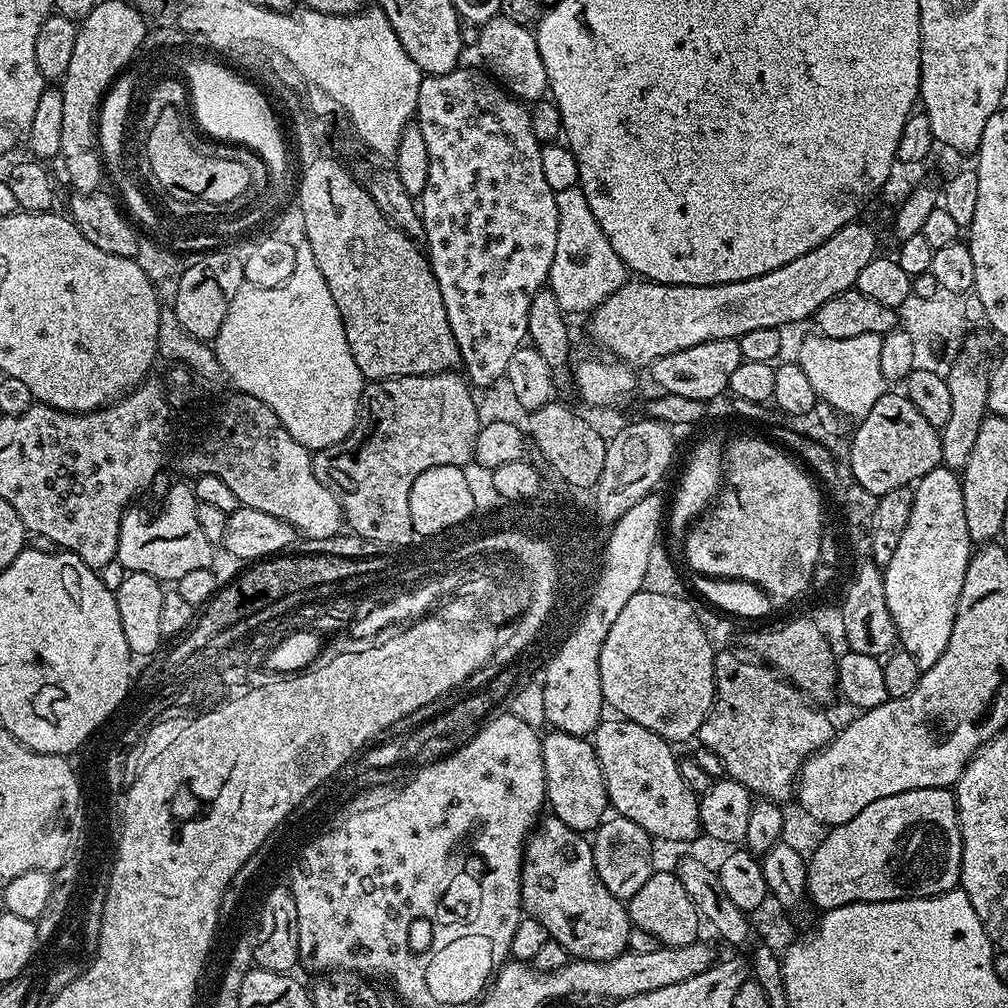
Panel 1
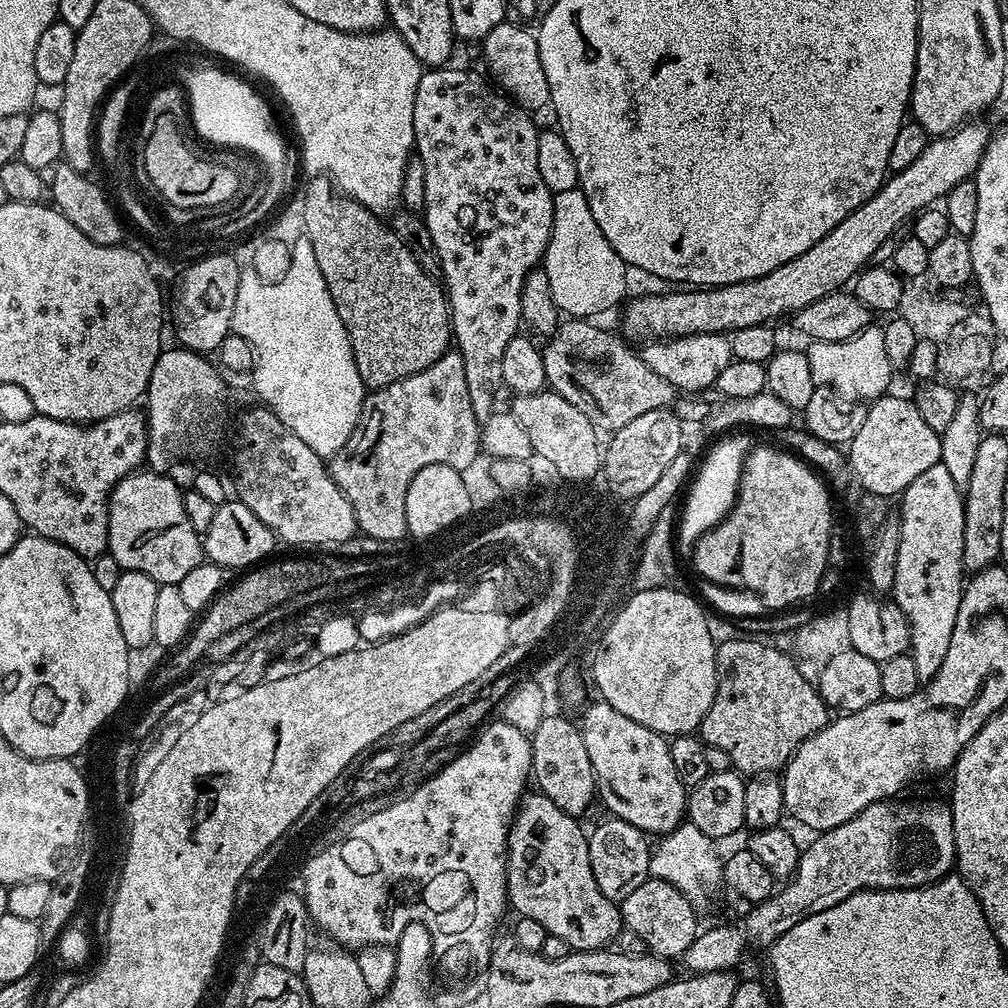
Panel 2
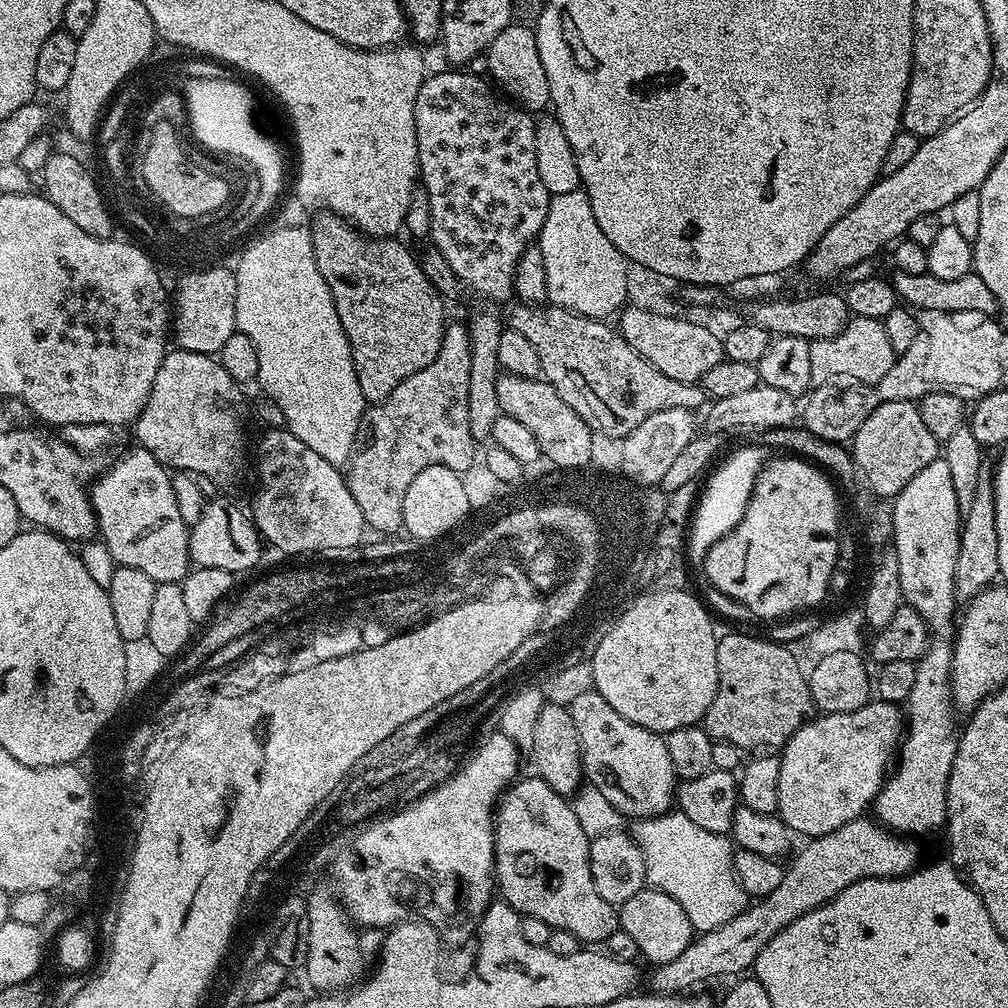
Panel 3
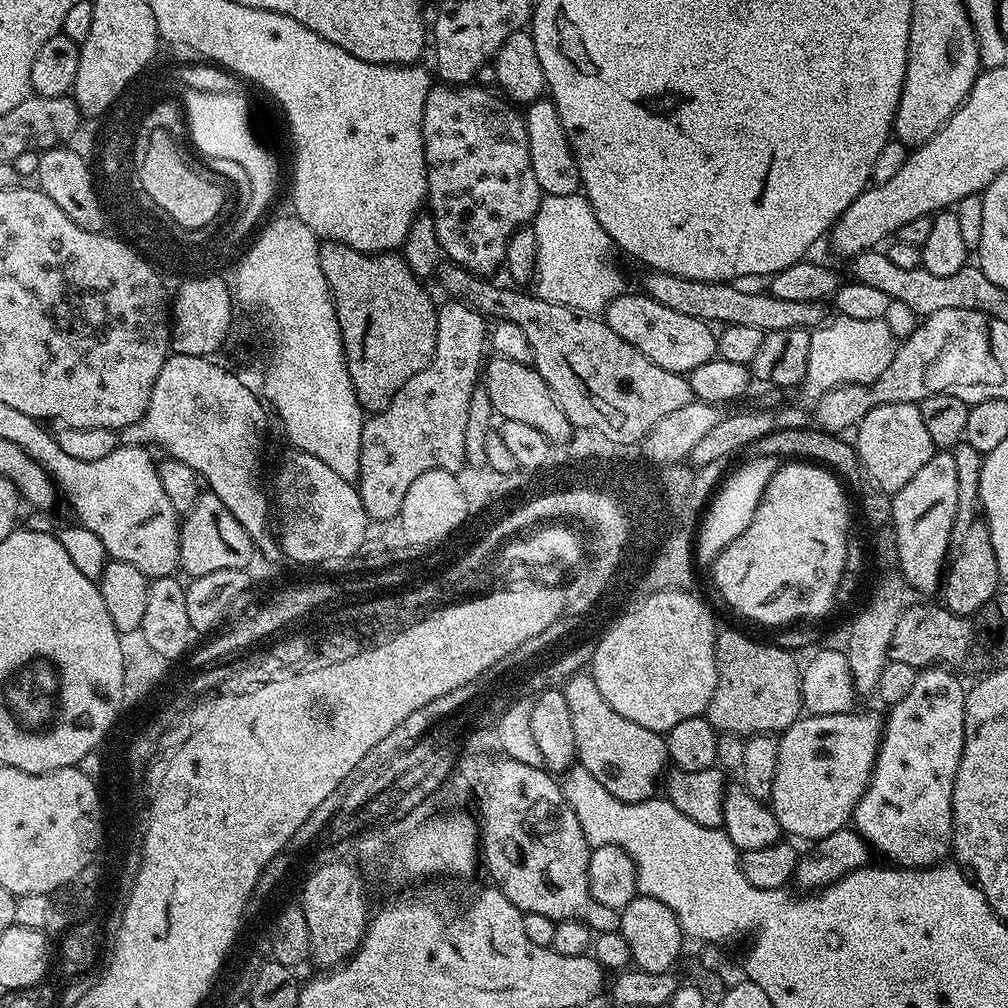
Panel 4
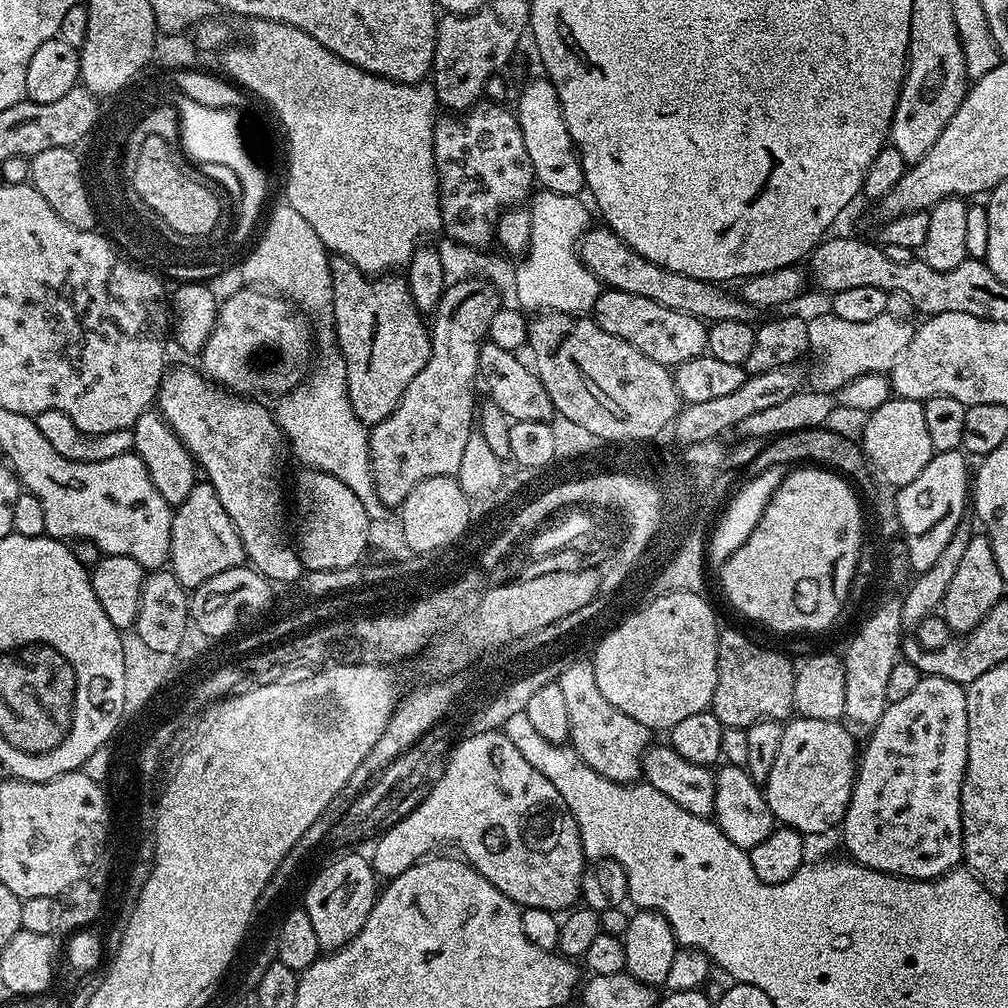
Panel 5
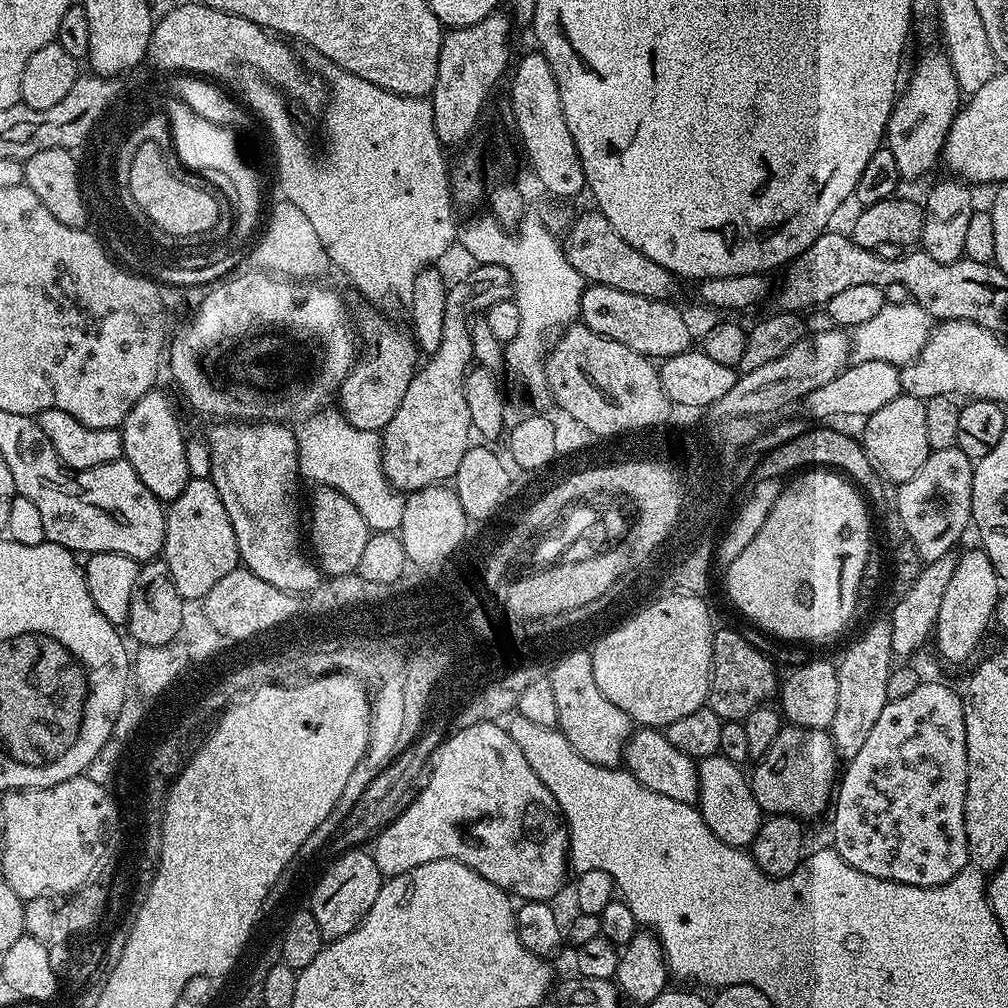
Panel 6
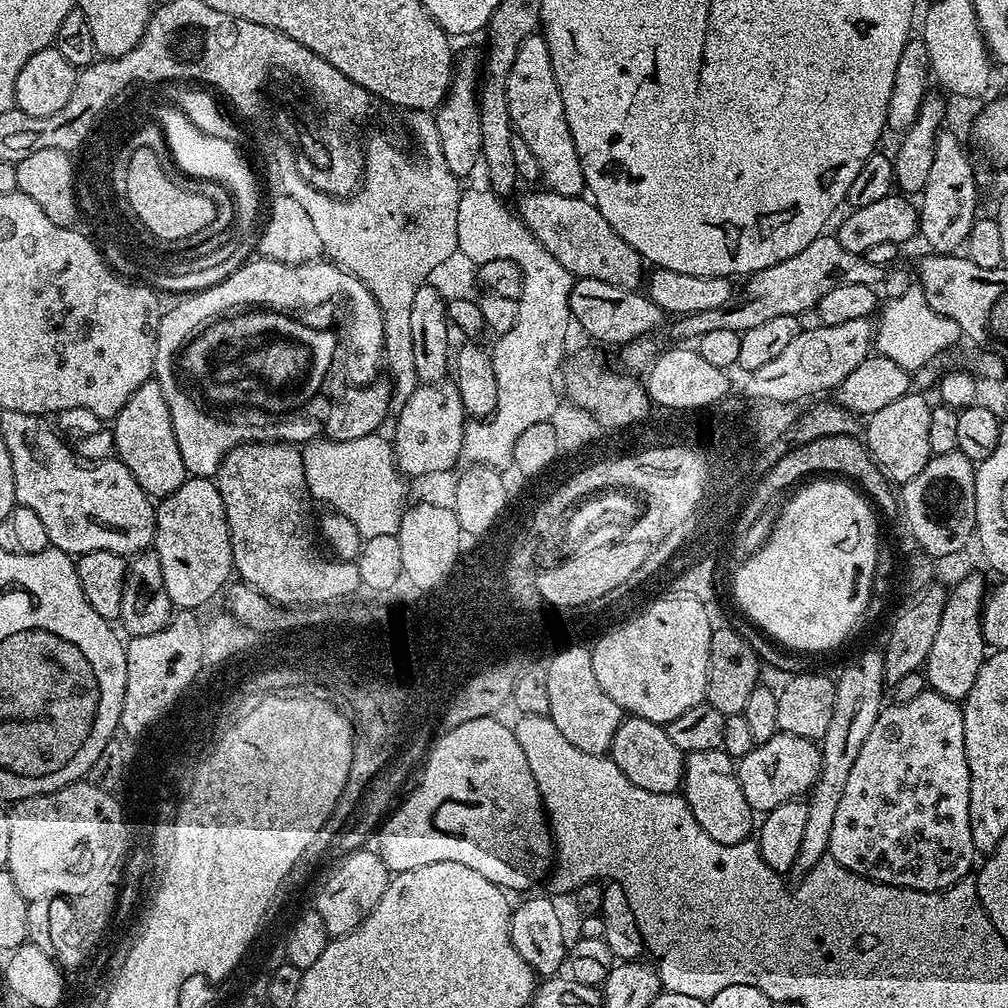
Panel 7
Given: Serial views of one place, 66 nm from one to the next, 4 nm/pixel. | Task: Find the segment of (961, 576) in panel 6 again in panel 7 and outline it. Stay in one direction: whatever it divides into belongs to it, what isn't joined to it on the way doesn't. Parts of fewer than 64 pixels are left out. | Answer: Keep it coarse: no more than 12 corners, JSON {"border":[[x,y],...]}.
{"border":[[978,574],[951,585],[927,687],[962,702],[986,659]]}

